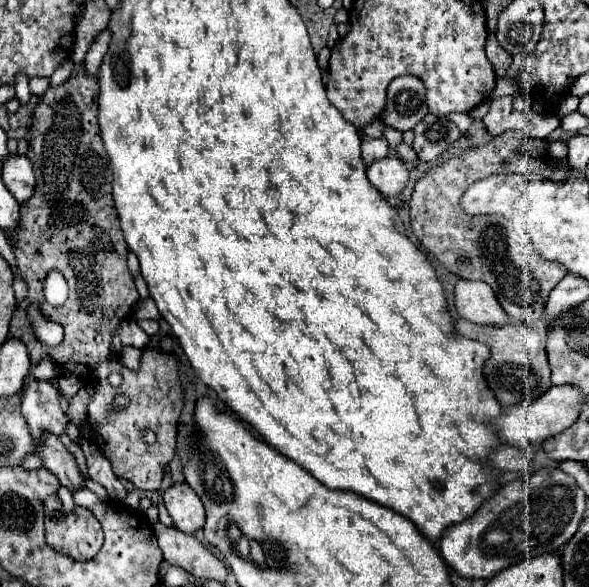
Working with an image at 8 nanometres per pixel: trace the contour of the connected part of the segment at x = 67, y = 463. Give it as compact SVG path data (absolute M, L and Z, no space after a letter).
M48 434L42 442L38 442L36 454L44 460L44 466L58 476L60 484L66 486L70 492L84 488L84 480L80 476L74 456L64 448L58 436Z

